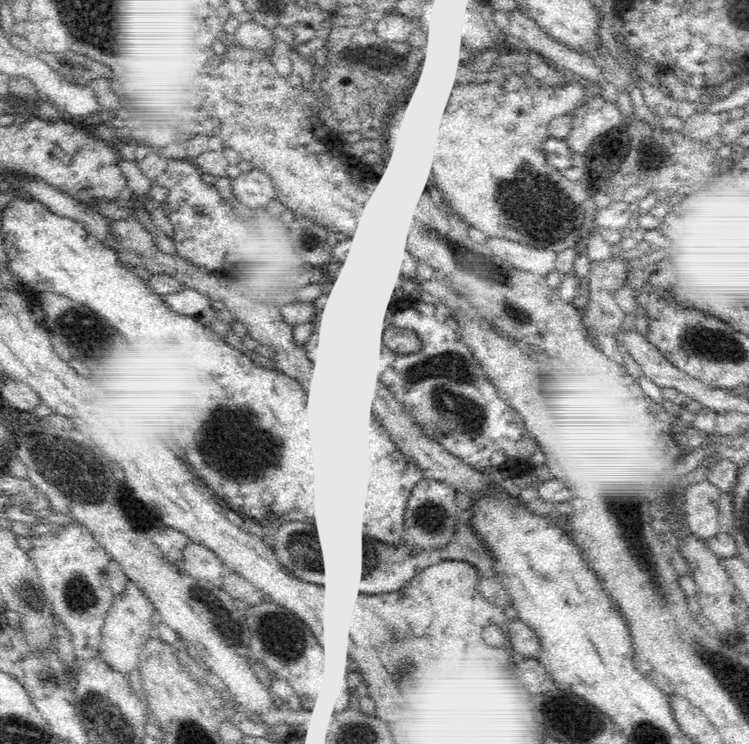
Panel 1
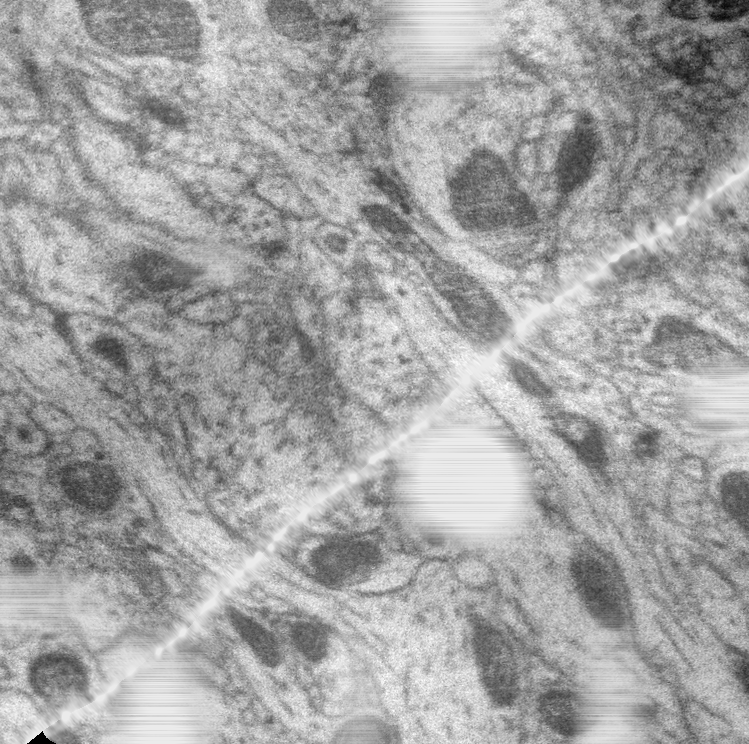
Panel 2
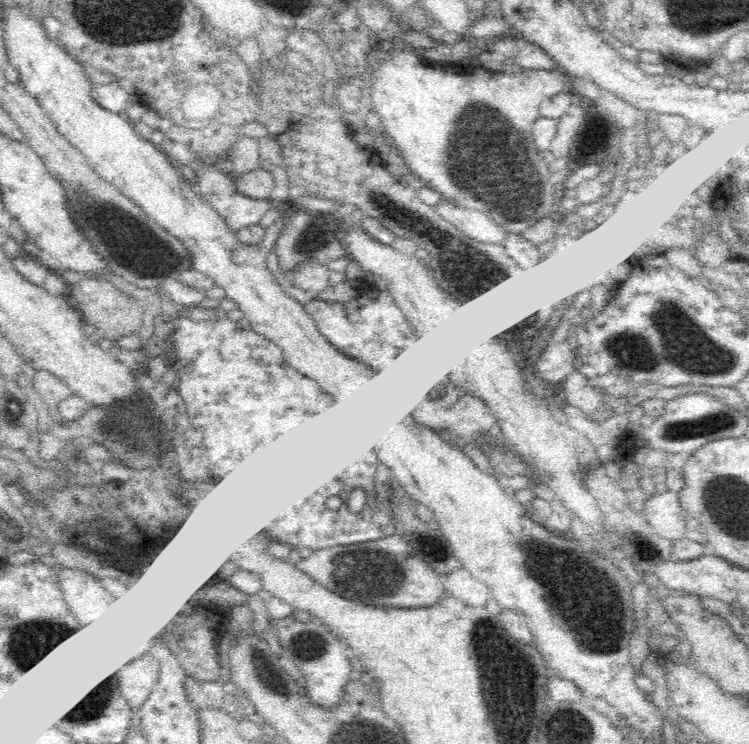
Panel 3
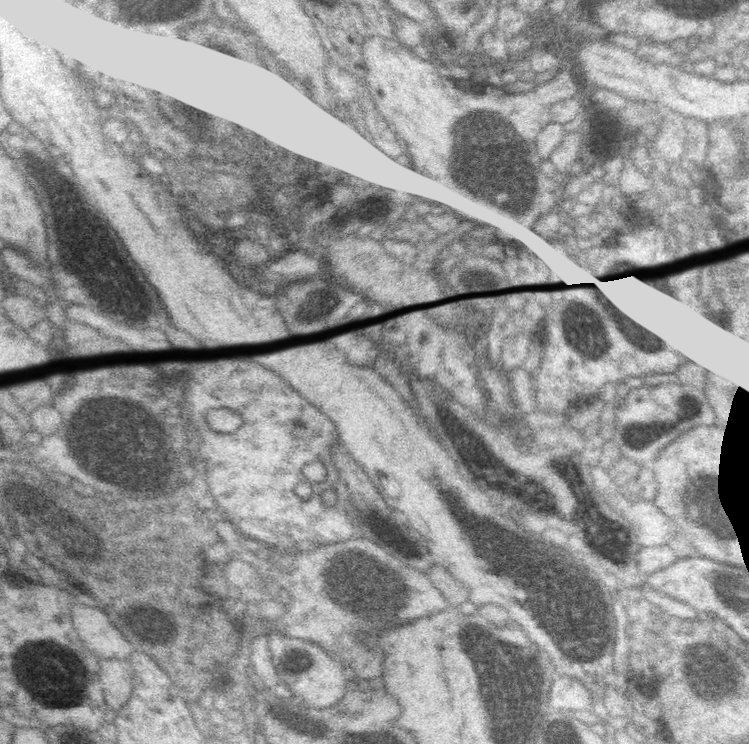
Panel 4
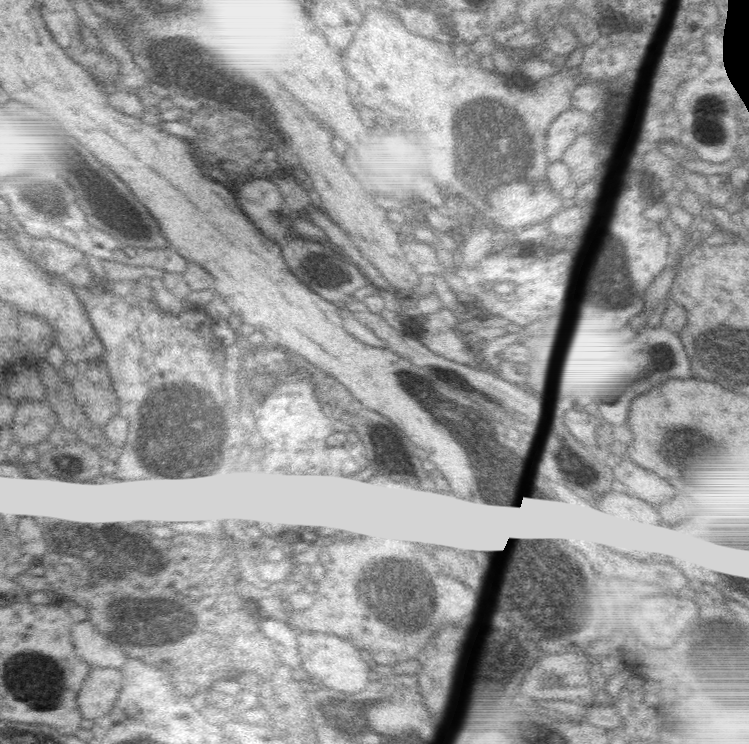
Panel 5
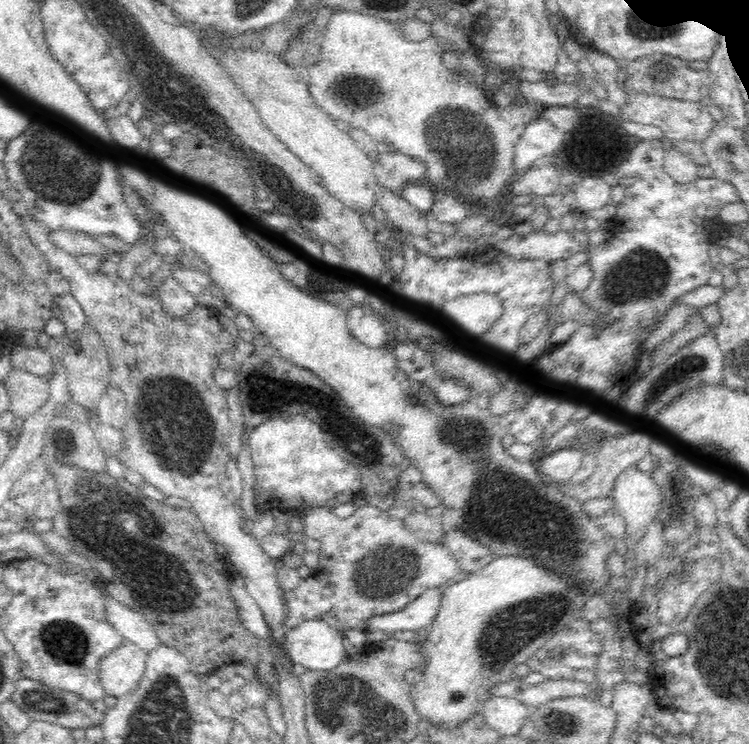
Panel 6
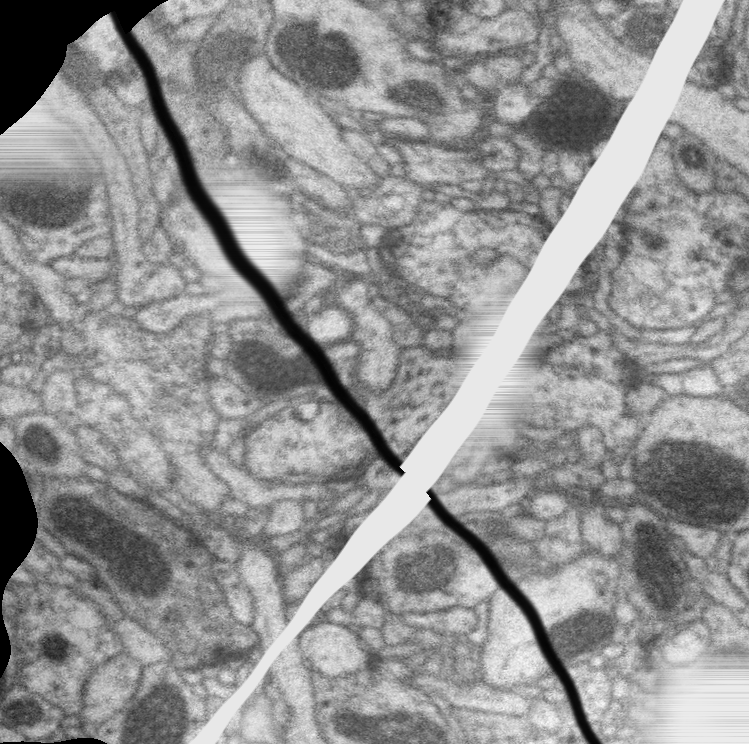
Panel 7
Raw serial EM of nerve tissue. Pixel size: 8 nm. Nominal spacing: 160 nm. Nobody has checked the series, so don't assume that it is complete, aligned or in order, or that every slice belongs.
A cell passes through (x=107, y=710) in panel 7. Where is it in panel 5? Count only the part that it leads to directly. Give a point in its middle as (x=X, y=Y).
(x=97, y=697)

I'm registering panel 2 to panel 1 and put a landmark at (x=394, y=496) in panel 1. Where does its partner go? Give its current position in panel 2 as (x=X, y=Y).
(x=368, y=496)

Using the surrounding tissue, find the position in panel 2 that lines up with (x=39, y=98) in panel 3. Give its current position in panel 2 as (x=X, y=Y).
(x=49, y=102)

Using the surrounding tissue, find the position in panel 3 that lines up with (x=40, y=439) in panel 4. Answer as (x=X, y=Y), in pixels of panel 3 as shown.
(x=68, y=428)

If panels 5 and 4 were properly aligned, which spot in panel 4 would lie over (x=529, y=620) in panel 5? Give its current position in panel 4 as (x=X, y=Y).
(x=557, y=634)

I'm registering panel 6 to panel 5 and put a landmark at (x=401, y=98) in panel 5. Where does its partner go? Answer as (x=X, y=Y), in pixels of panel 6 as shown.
(x=380, y=115)

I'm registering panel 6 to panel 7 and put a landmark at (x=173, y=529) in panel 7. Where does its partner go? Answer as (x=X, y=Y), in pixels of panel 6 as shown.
(x=185, y=537)

